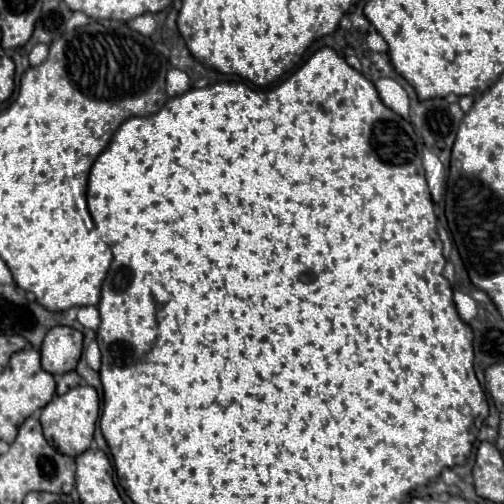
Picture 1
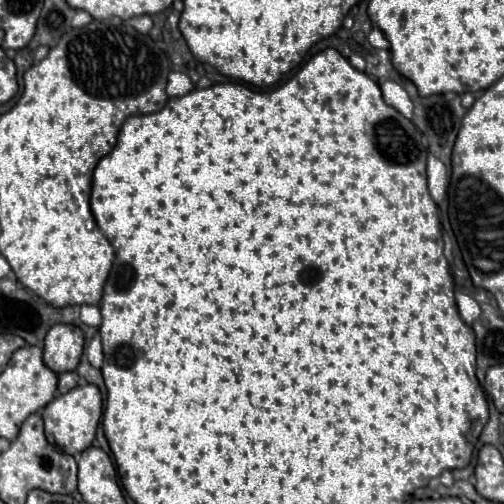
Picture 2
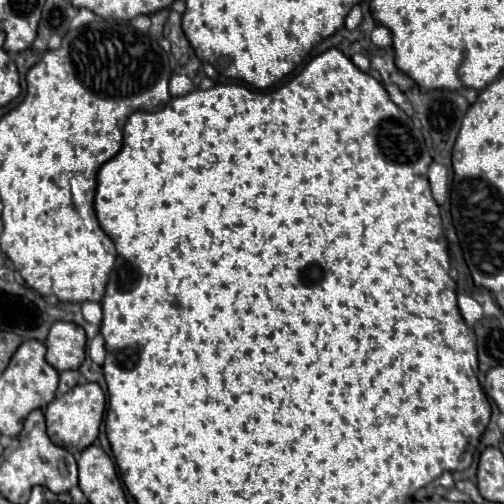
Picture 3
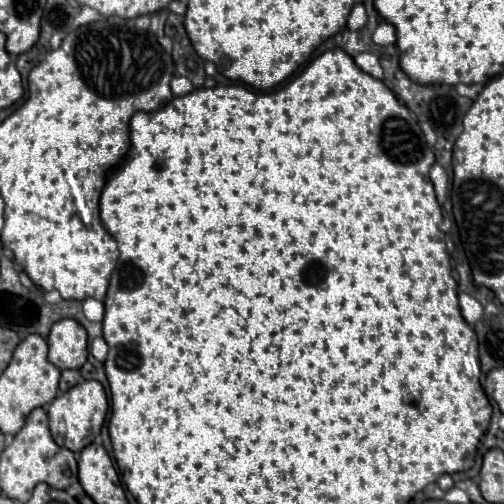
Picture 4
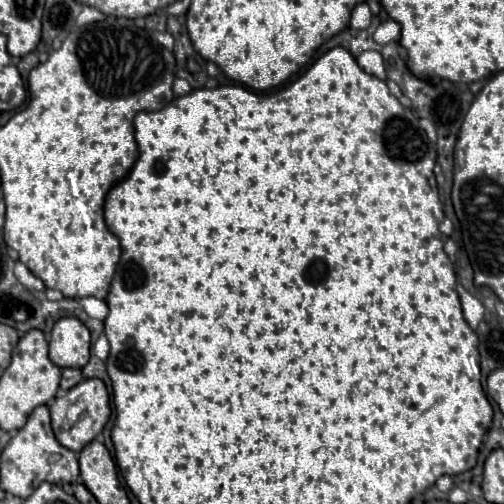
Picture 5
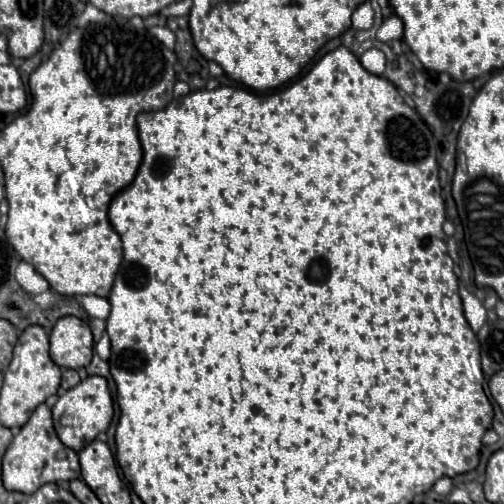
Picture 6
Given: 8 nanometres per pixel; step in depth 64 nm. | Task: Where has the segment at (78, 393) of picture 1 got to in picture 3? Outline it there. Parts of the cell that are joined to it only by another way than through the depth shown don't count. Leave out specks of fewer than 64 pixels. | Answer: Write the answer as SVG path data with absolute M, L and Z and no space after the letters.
M86 382L80 386L74 386L62 396L56 396L48 408L46 408L46 426L48 426L48 436L56 446L66 448L68 452L76 454L88 448L100 430L100 424L104 420L104 410L106 410L106 396L96 382Z

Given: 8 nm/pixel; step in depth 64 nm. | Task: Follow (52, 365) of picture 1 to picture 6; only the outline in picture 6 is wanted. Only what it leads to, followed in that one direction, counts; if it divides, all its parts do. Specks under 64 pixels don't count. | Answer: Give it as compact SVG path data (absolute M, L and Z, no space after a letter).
M64 316L50 332L50 358L58 366L88 366L94 354L94 338L88 324L76 316Z

